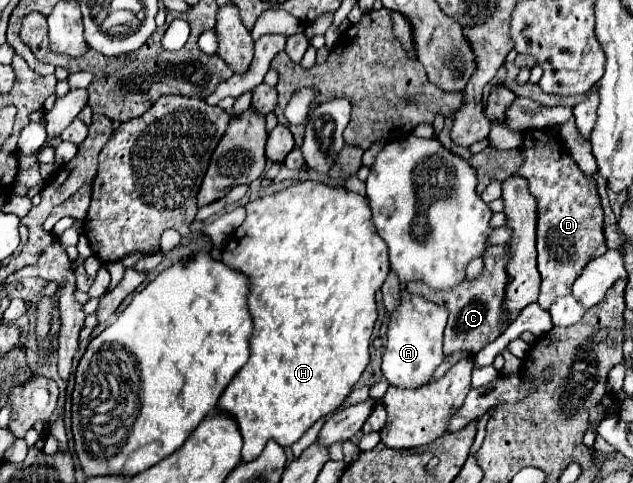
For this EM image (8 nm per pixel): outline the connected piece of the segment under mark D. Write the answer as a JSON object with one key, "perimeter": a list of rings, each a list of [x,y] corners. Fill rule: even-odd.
{"perimeter":[[[534,129],[524,133],[524,163],[516,171],[530,183],[532,195],[538,199],[538,271],[542,275],[542,291],[538,305],[550,309],[558,297],[572,293],[572,283],[584,271],[590,259],[606,253],[604,211],[594,177],[586,177],[582,169],[564,151],[558,133],[550,129]]]}

